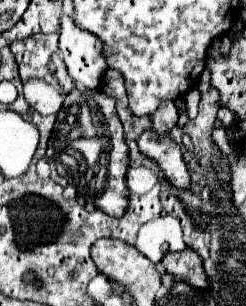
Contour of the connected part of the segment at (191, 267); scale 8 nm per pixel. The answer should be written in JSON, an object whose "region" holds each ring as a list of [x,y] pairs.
{"region":[[[186,248],[184,252],[168,252],[162,258],[162,266],[176,280],[182,280],[200,290],[208,288],[208,278],[202,268],[202,258],[190,248]]]}

